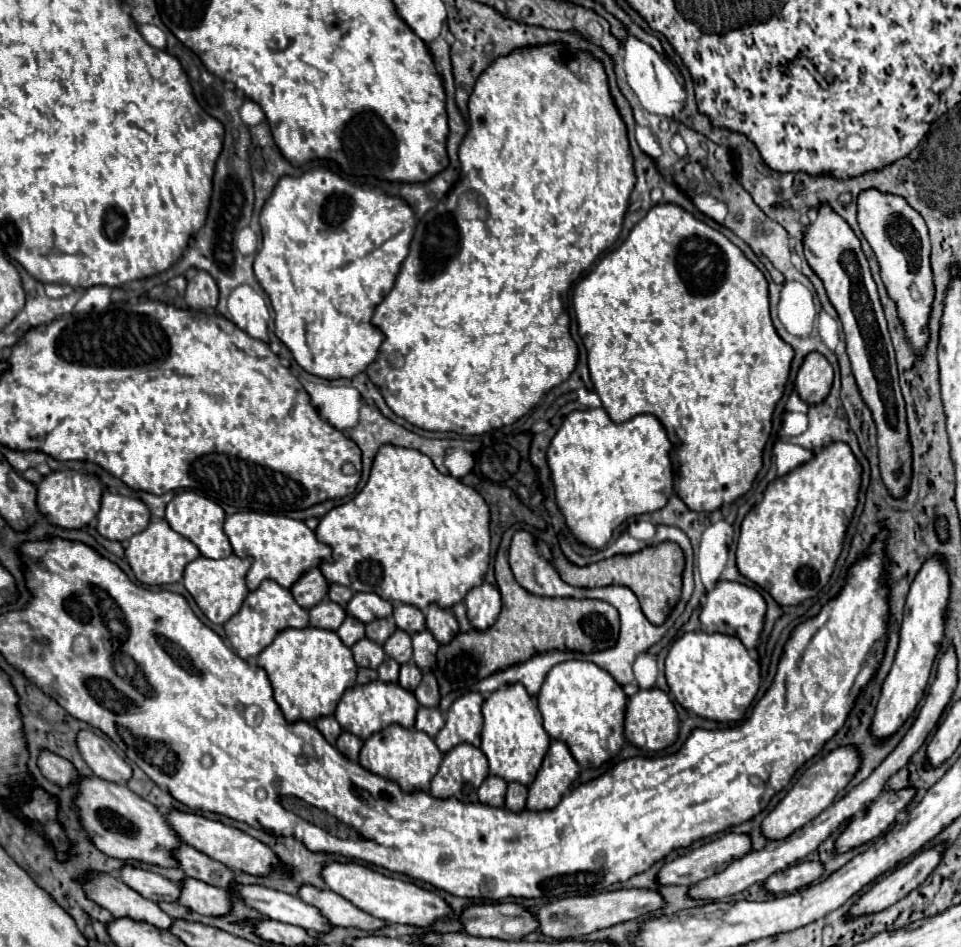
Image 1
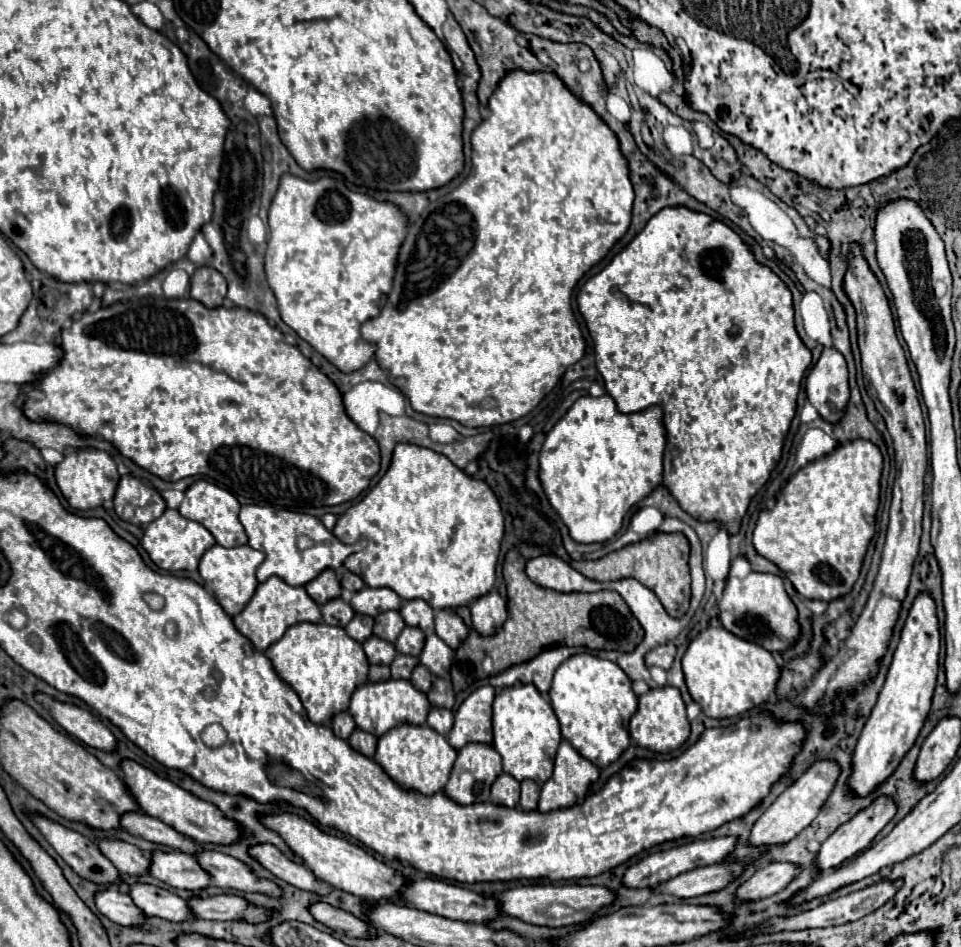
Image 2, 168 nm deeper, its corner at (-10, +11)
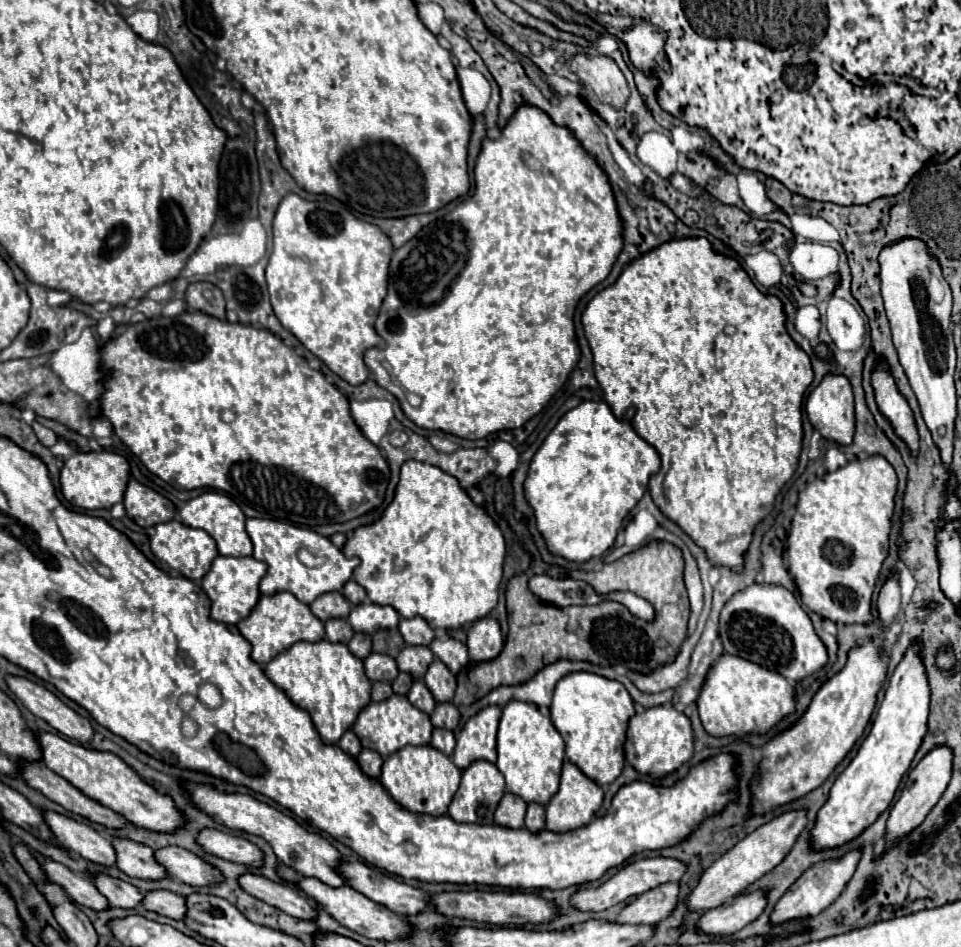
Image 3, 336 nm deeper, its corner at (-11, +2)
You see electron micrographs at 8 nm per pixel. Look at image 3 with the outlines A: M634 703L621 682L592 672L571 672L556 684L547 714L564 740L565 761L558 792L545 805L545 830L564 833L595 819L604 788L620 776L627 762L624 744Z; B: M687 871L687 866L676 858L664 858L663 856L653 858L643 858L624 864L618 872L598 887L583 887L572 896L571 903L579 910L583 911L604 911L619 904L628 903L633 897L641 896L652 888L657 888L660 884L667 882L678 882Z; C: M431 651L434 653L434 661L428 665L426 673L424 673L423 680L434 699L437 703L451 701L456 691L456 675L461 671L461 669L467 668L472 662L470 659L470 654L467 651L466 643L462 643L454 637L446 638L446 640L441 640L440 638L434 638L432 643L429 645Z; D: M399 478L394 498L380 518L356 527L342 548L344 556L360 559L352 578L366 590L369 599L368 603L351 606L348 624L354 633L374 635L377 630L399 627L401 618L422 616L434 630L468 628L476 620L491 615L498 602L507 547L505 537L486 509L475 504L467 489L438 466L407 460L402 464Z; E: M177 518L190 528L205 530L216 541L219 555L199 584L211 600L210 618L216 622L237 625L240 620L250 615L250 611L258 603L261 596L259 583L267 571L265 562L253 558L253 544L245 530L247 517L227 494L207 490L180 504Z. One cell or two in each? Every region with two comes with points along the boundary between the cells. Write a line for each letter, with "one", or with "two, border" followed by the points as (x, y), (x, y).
A: two, border (565, 759), (577, 765), (603, 788)
B: one
C: two, border (435, 657), (445, 665), (455, 675)
D: two, border (369, 601), (381, 605), (391, 605), (401, 617)
E: two, border (219, 555), (236, 556), (252, 555)

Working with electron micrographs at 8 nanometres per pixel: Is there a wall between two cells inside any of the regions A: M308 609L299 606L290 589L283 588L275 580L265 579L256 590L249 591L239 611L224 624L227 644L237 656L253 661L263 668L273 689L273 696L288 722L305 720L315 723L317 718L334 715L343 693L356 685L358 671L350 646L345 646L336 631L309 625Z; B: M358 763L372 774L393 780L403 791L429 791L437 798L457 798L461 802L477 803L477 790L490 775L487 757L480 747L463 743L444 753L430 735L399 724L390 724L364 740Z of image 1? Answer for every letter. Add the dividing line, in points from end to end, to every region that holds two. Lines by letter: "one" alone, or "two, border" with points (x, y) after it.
A: two, border (308, 625), (300, 628), (287, 627), (283, 629), (254, 660)
B: two, border (444, 753), (436, 772), (430, 779), (428, 790)

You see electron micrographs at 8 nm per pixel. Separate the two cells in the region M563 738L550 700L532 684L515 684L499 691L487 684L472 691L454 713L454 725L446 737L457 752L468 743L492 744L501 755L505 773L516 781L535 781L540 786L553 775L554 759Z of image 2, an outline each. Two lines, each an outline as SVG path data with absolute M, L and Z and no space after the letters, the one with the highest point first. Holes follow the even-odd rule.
M489 684L479 687L454 713L454 725L446 739L457 752L468 743L492 744L492 706L497 691Z
M515 684L497 691L492 706L492 732L492 746L501 755L505 773L516 781L535 781L540 786L551 779L554 759L564 737L550 700L535 685Z

